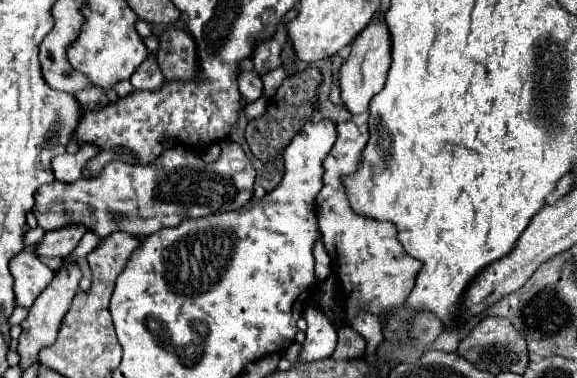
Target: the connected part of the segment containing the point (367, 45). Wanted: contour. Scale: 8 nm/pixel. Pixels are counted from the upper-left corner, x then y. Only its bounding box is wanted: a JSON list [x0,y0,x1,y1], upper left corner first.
[340,18,390,116]

